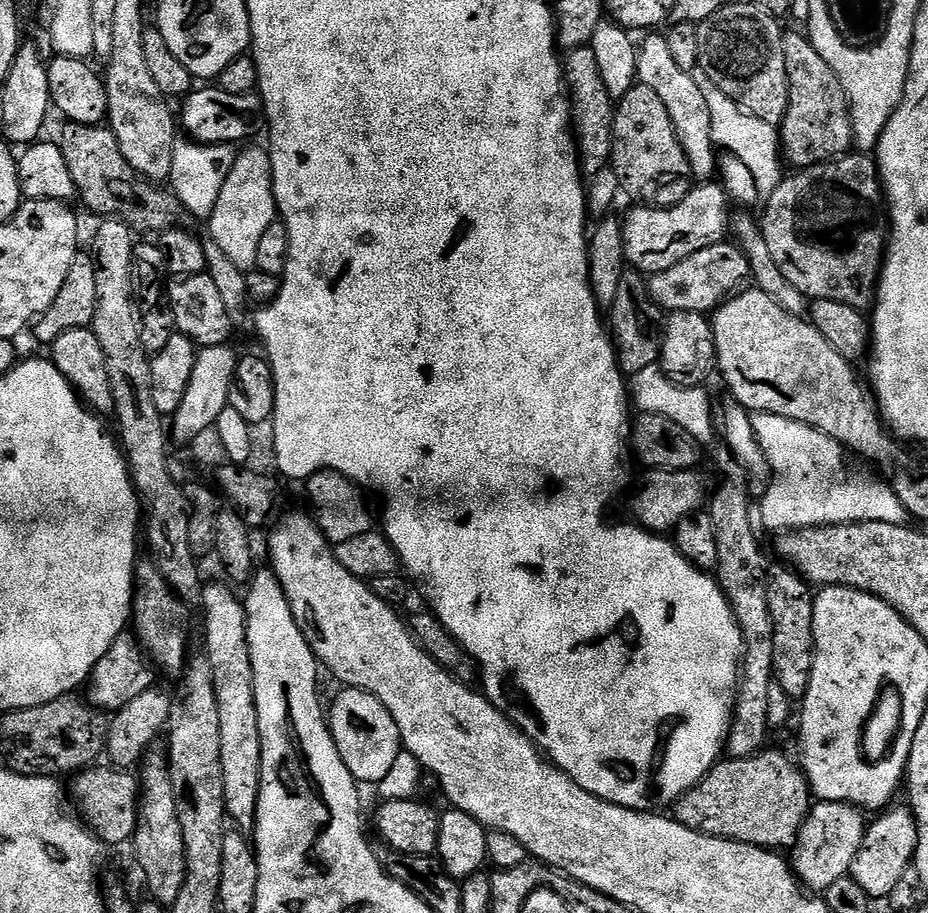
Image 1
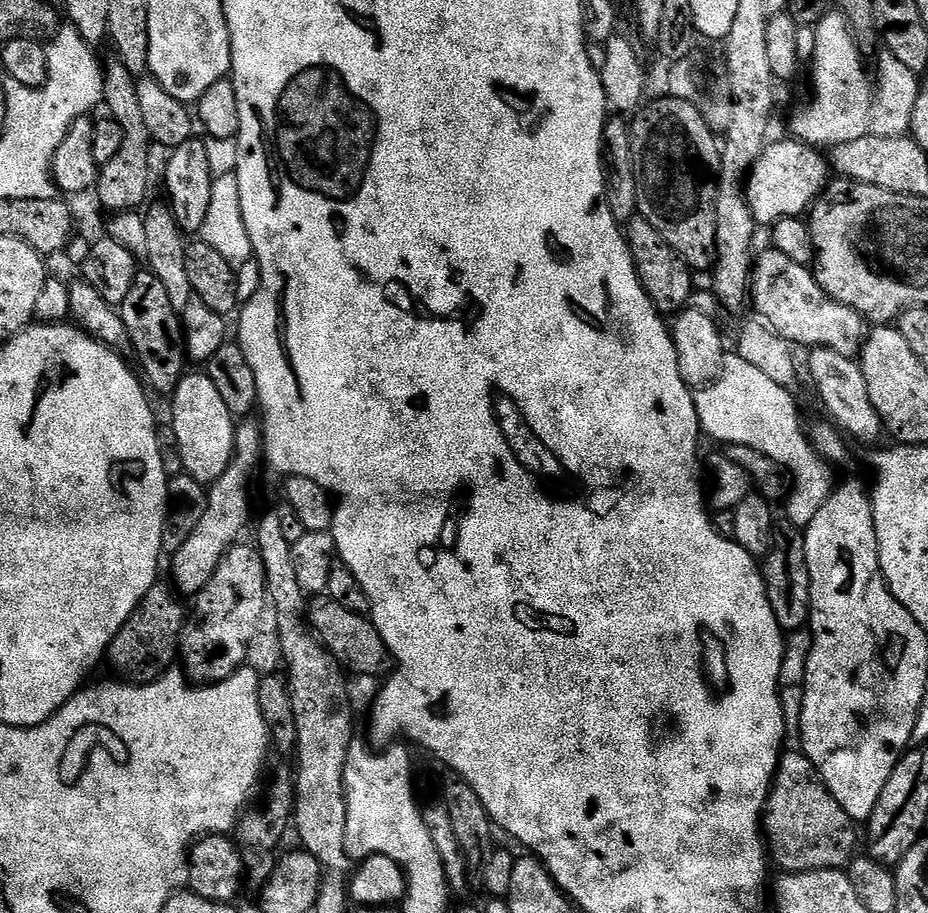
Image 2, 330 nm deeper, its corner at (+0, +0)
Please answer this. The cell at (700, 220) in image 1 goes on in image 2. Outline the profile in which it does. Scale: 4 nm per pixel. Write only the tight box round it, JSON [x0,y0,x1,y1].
[746,138,830,226]

